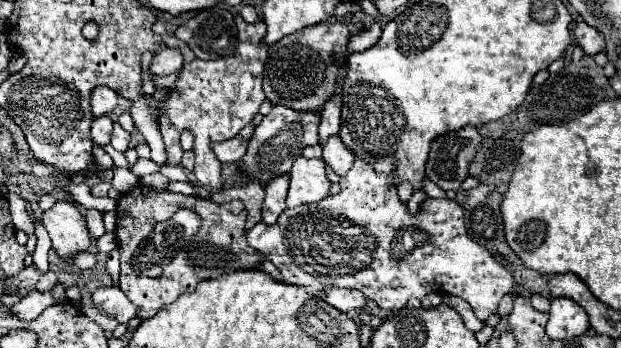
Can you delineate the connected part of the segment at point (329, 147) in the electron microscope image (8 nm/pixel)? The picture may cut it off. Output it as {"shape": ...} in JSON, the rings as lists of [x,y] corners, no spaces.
{"shape":[[[332,135],[328,137],[328,141],[322,145],[322,159],[334,169],[334,173],[344,175],[350,171],[352,161],[354,161],[354,153],[344,145],[344,141],[340,139],[340,135]]]}

